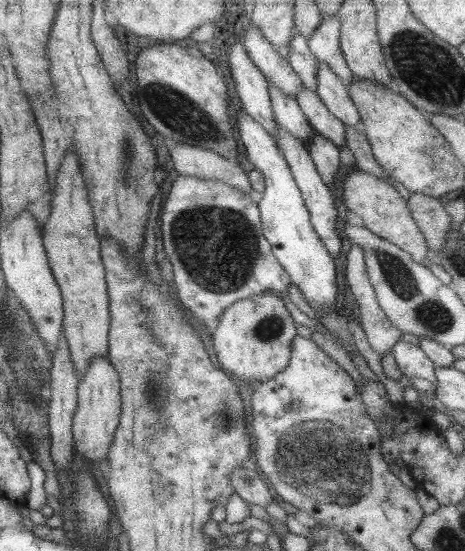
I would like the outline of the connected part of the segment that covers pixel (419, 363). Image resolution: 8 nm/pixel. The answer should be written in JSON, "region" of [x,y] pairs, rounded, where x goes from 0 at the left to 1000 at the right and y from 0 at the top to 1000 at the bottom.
{"region":[[[860,615],[841,630],[839,639],[847,644],[852,662],[865,681],[908,686],[929,699],[929,706],[938,706],[935,664],[903,635],[897,621]]]}

